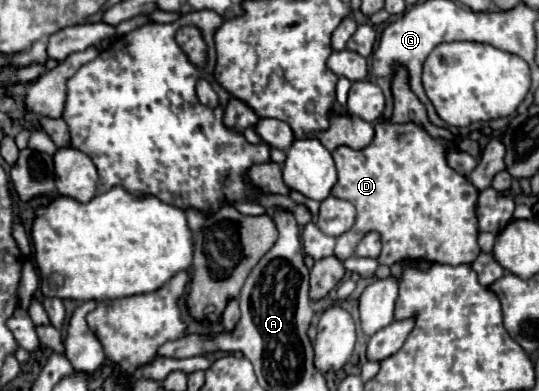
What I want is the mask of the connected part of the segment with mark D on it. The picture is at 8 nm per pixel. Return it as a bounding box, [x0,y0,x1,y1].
[332,122,480,266]

